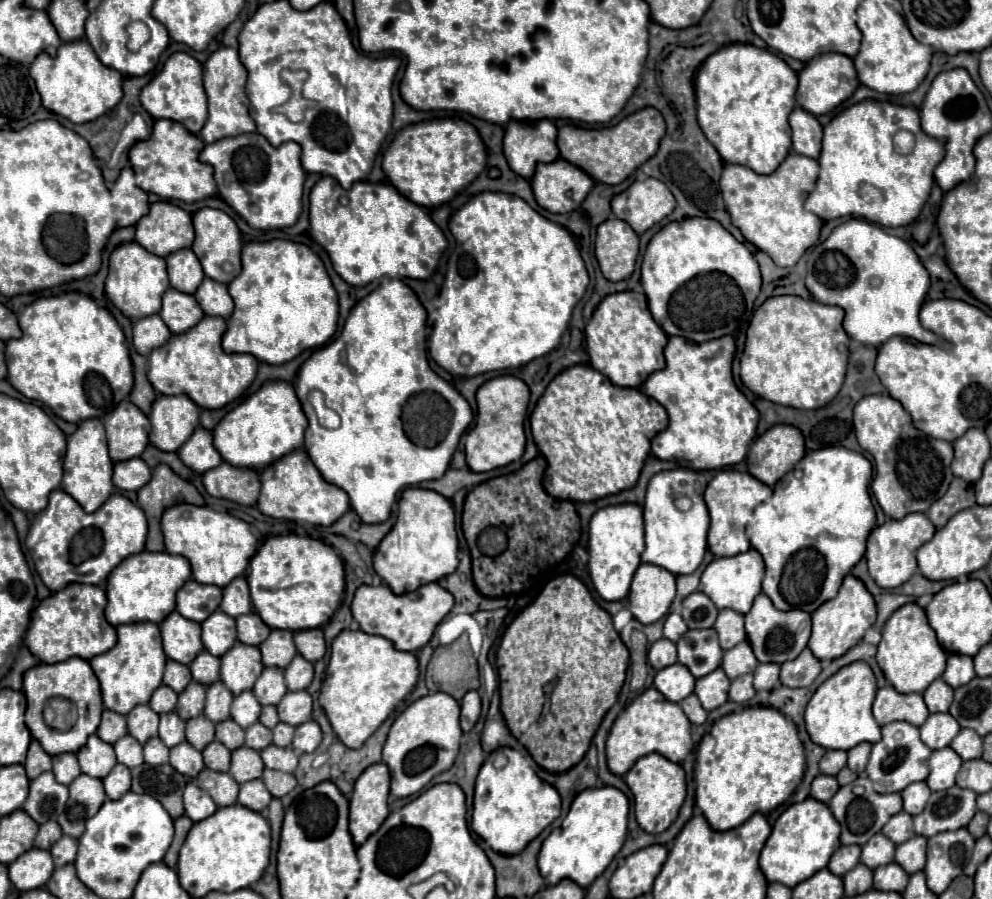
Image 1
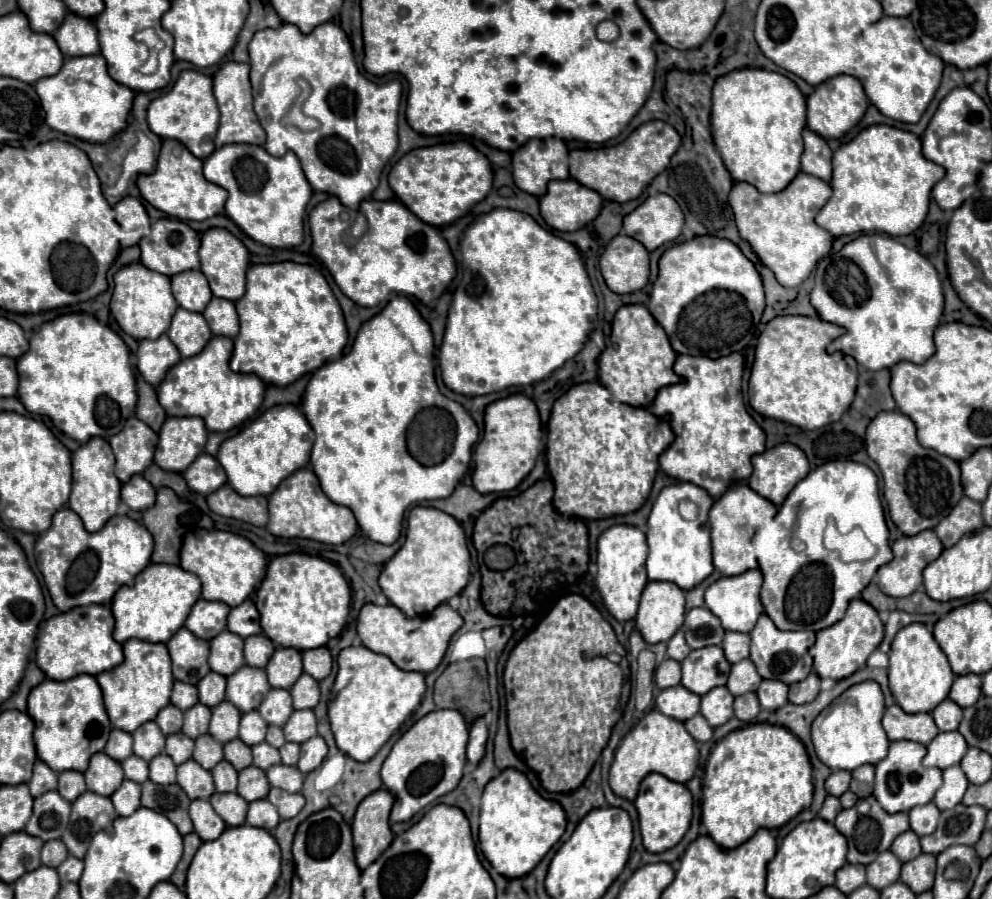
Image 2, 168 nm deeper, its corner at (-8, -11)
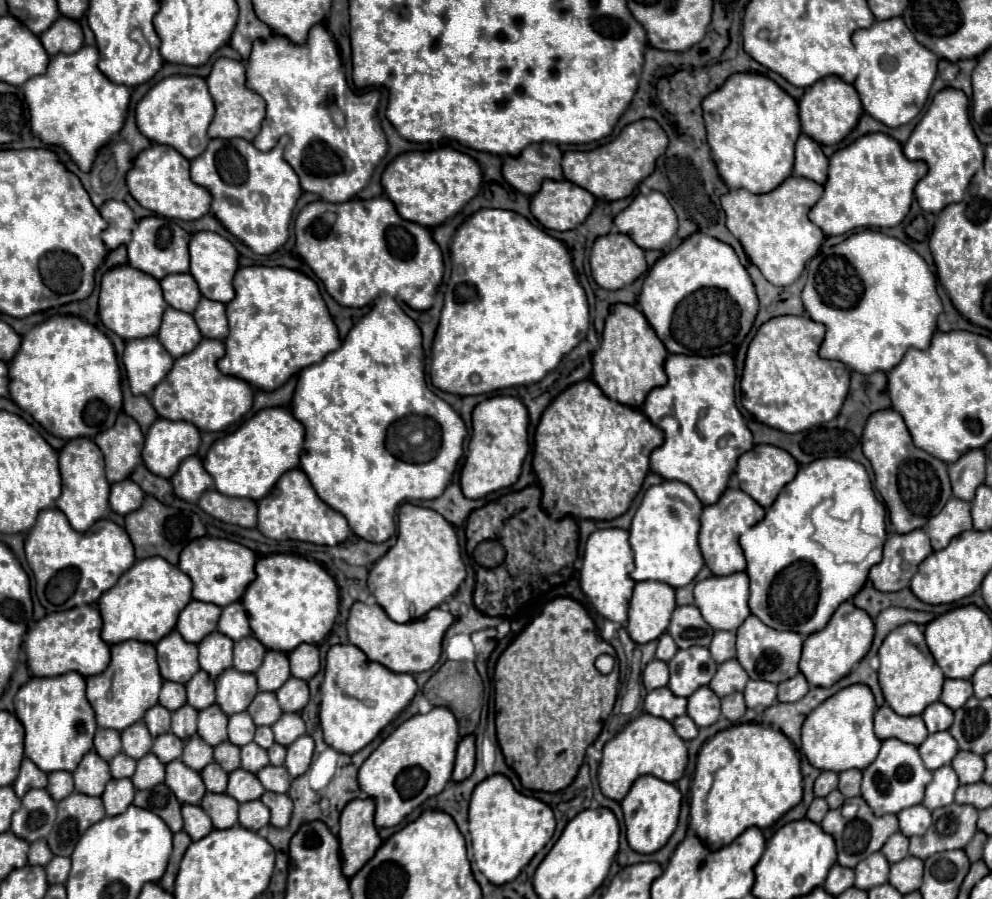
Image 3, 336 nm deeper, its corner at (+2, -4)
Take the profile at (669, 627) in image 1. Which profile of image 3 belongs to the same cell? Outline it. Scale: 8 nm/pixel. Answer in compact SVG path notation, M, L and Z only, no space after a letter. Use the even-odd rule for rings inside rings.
M664 634L664 636L658 640L656 658L658 658L658 660L662 660L662 662L668 662L668 660L672 660L672 658L674 658L676 650L678 650L678 648L676 648L676 644L674 644L672 636L670 636L670 634Z

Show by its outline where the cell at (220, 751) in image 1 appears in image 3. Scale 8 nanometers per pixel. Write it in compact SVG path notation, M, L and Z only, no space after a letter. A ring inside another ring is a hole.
M216 762L208 764L208 766L200 772L200 776L202 776L208 792L214 792L214 794L224 794L224 792L226 792L228 774L226 774Z

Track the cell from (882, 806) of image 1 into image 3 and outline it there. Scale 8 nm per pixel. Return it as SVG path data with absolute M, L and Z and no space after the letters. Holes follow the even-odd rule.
M854 798L852 802L858 804L858 814L854 820L842 818L840 810L828 810L828 814L824 816L824 820L820 824L824 832L834 836L836 848L838 848L838 864L846 866L846 868L854 868L866 856L878 852L884 846L884 842L894 832L898 832L898 818L896 816L874 816L874 812L870 812L870 806L862 798Z

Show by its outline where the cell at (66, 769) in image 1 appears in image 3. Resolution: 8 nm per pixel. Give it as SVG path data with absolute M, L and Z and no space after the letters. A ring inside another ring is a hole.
M52 772L48 774L48 786L46 786L48 794L52 796L52 800L60 802L62 798L66 798L68 794L74 792L74 780L70 772Z

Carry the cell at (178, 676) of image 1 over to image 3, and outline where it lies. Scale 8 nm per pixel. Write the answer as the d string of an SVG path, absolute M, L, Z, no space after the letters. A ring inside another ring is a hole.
M164 682L162 690L160 690L160 700L158 700L164 708L168 708L170 712L182 708L186 704L186 688L178 682Z

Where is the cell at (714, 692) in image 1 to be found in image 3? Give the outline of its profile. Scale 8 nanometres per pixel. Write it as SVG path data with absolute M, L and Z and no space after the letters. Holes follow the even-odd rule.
M708 686L698 688L690 698L688 698L688 716L702 728L702 726L712 726L718 716L720 716L720 698L710 692Z

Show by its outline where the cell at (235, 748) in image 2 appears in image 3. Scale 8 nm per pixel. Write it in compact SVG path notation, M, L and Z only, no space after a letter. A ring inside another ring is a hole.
M222 742L214 748L214 762L218 762L222 766L224 772L234 772L236 768L240 768L240 748L230 744L230 742Z

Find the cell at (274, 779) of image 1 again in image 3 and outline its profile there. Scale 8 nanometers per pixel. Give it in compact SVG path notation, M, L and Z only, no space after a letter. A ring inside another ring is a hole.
M266 792L260 798L268 810L270 810L270 824L276 828L286 828L290 824L292 816L292 800L288 794L276 794L276 792Z

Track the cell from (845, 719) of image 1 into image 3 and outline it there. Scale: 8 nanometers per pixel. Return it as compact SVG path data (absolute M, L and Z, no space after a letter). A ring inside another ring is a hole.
M852 684L822 702L814 712L810 712L802 726L802 750L808 762L818 770L830 770L836 774L850 768L868 768L880 748L880 740L874 734L874 712L874 696L866 684Z

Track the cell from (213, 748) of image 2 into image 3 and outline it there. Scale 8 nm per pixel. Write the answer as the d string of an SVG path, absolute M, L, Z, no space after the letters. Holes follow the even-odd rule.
M192 736L190 740L186 740L184 744L184 754L182 754L182 762L196 770L202 772L204 766L208 766L212 762L212 750L200 736Z

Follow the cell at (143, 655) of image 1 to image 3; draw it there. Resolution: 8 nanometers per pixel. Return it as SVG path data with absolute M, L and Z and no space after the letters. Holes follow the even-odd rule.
M126 640L122 644L110 646L110 650L112 650L112 660L110 660L108 668L98 676L86 678L86 694L88 694L88 700L94 708L94 712L96 712L96 724L100 728L112 728L112 730L122 732L124 728L142 720L142 716L148 708L158 704L158 694L162 688L162 676L158 672L156 652L154 652L152 644L138 644L138 640Z

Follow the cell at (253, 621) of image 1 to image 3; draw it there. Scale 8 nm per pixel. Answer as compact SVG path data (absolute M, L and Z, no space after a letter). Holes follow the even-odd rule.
M246 636L234 644L234 668L238 672L254 674L262 664L264 654L266 648L254 636Z

